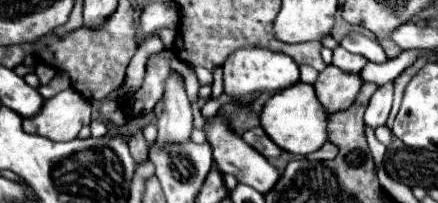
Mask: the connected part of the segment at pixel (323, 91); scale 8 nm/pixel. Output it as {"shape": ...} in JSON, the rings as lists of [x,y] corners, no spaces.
{"shape":[[[328,65],[322,73],[318,73],[318,79],[314,81],[316,95],[328,115],[348,109],[360,91],[360,85],[362,79],[358,73],[340,73],[340,69],[334,69],[334,65]]]}

